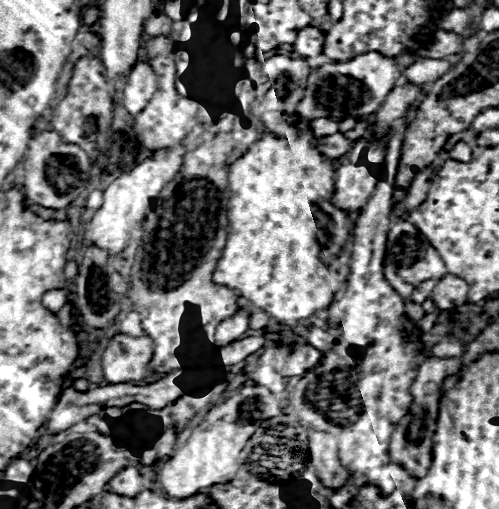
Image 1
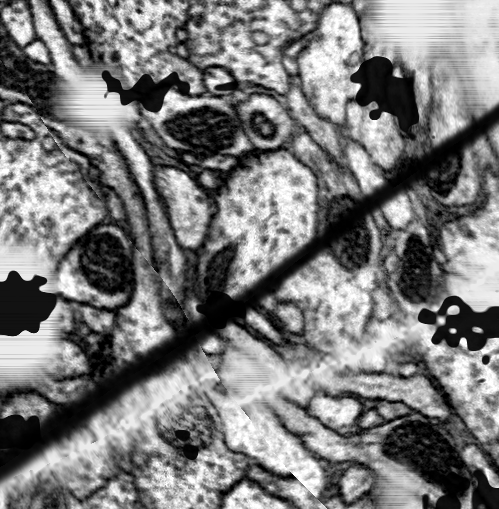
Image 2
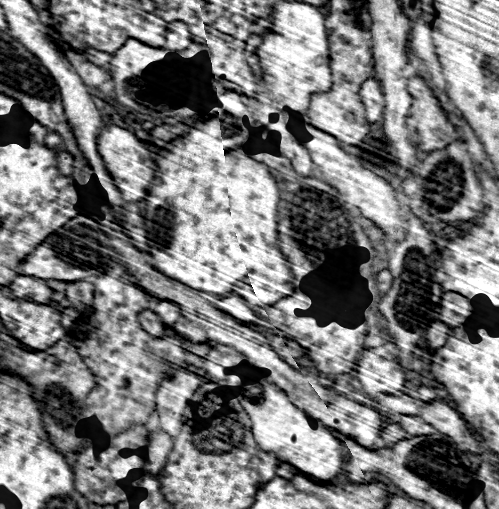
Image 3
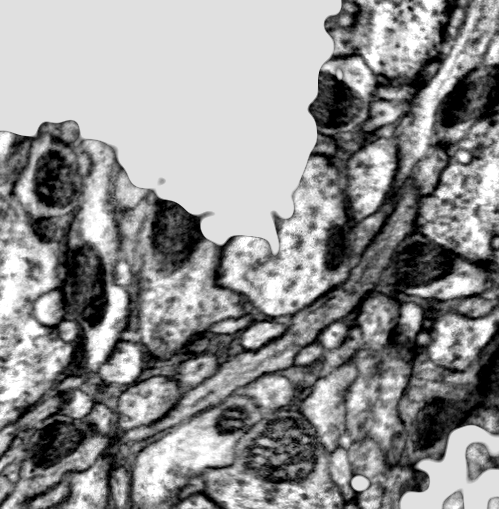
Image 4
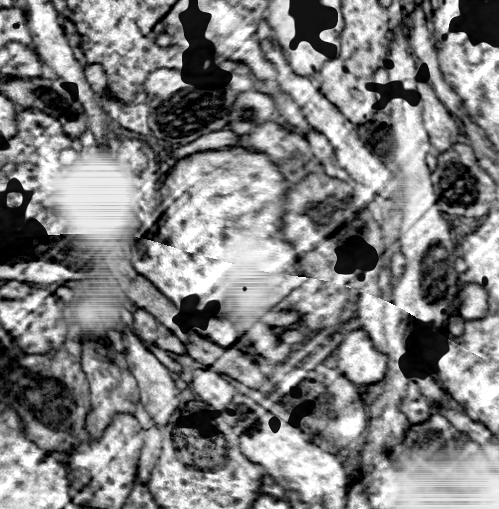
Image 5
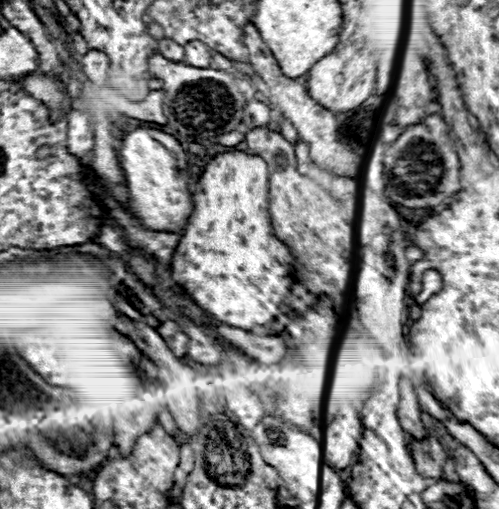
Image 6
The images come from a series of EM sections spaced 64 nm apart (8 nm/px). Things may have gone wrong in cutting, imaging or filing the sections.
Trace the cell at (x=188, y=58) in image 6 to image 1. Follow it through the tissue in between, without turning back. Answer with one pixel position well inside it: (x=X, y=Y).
(x=310, y=42)

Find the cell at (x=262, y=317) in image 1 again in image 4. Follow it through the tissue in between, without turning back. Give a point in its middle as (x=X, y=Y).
(x=224, y=327)

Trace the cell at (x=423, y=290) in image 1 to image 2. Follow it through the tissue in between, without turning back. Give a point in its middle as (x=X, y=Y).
(x=103, y=324)

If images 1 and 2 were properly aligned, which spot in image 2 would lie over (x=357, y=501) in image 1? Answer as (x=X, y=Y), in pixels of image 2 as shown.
(x=108, y=457)

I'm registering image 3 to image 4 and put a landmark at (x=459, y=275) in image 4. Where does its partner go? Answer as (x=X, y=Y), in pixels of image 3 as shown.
(x=36, y=257)

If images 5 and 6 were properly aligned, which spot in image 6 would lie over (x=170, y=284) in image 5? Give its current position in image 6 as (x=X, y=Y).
(x=214, y=292)

